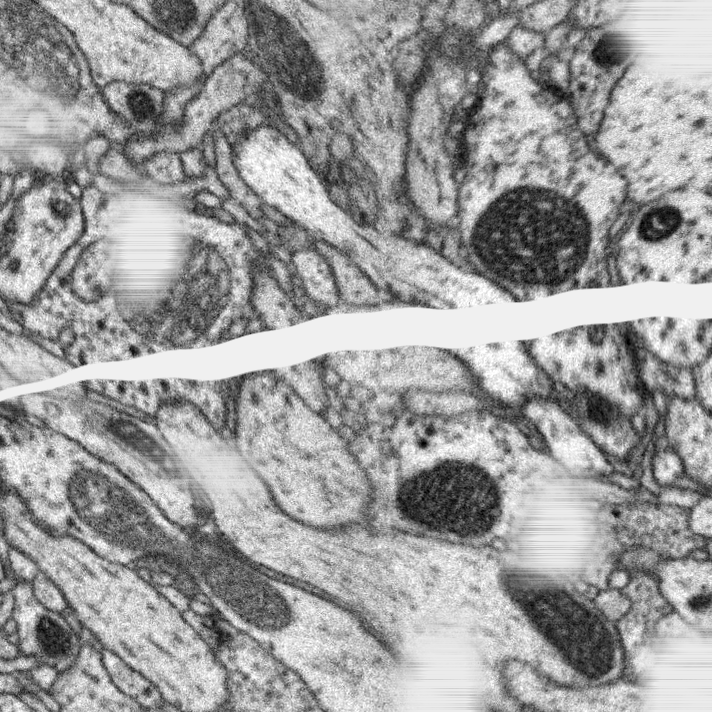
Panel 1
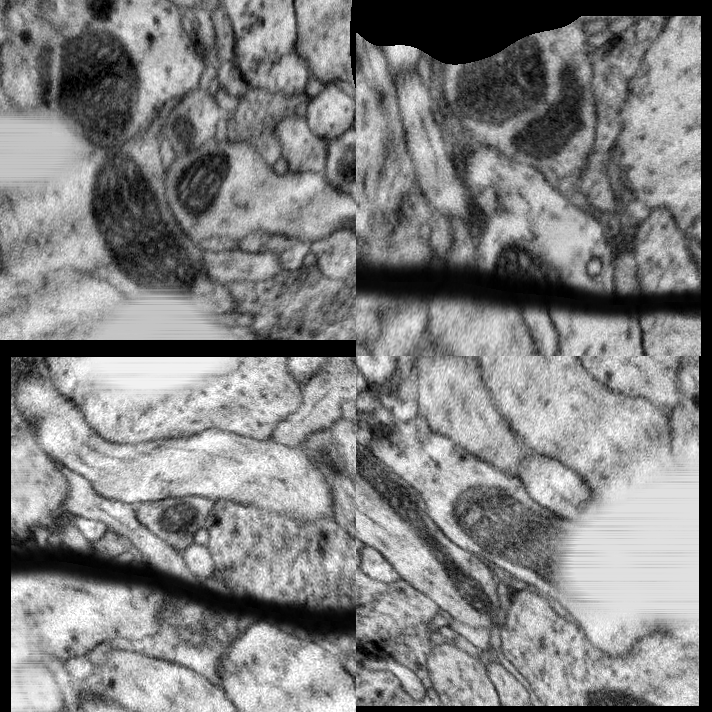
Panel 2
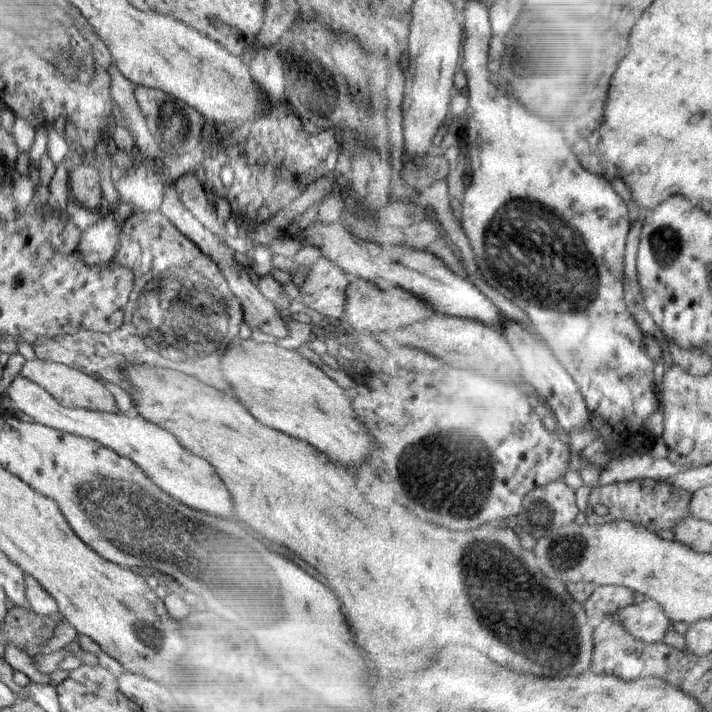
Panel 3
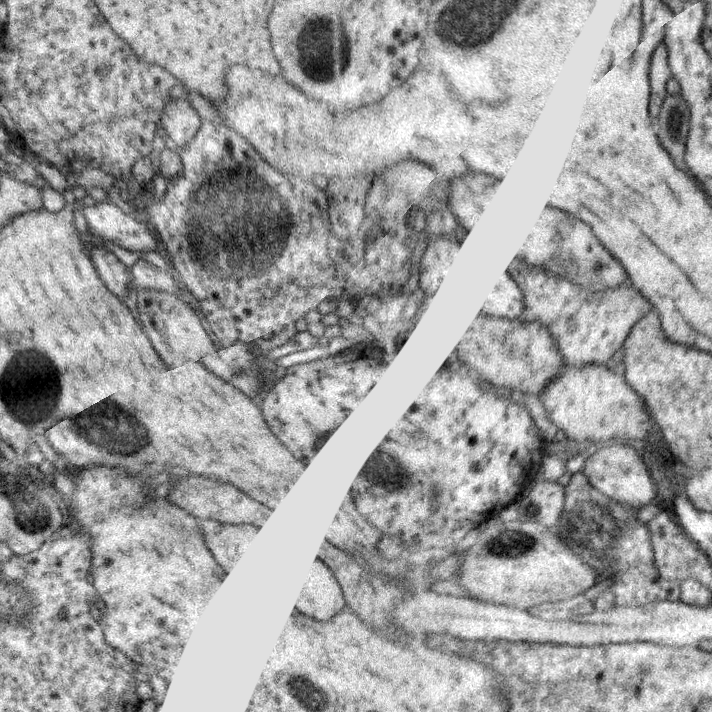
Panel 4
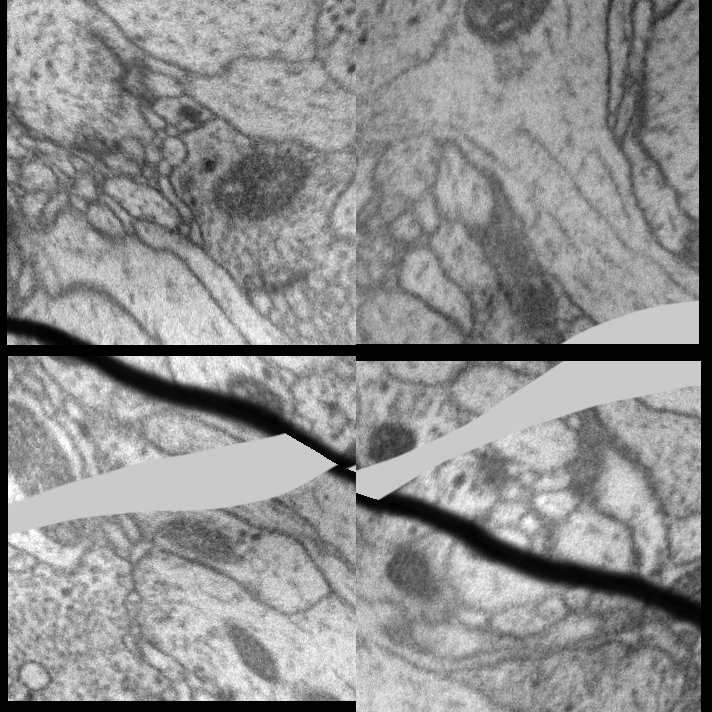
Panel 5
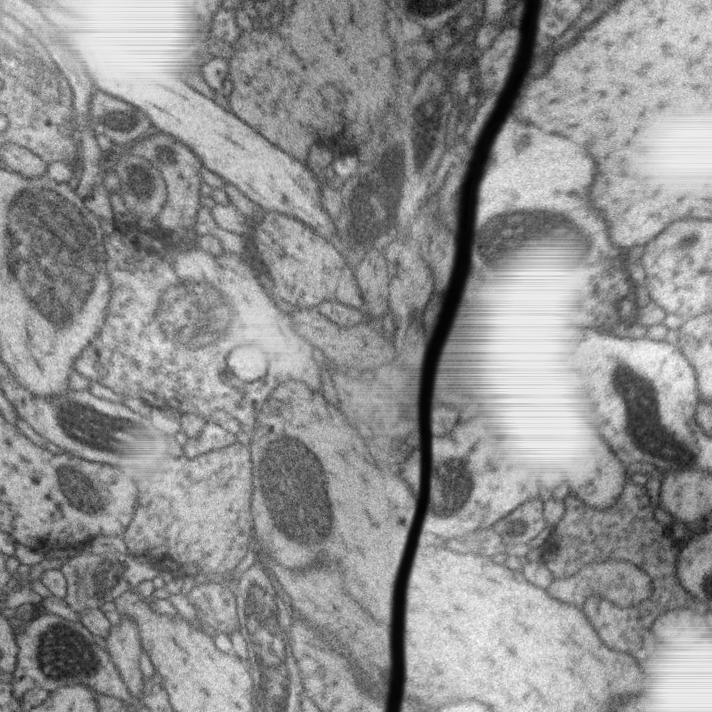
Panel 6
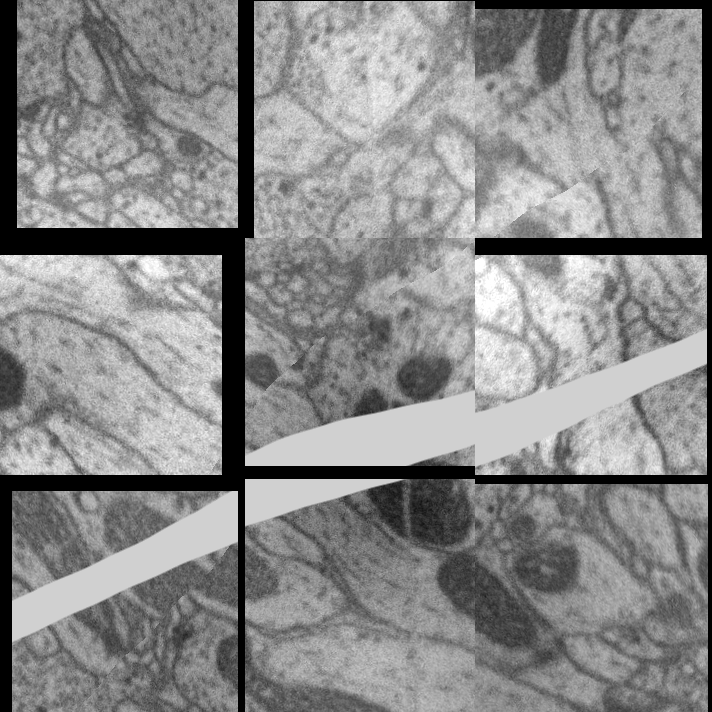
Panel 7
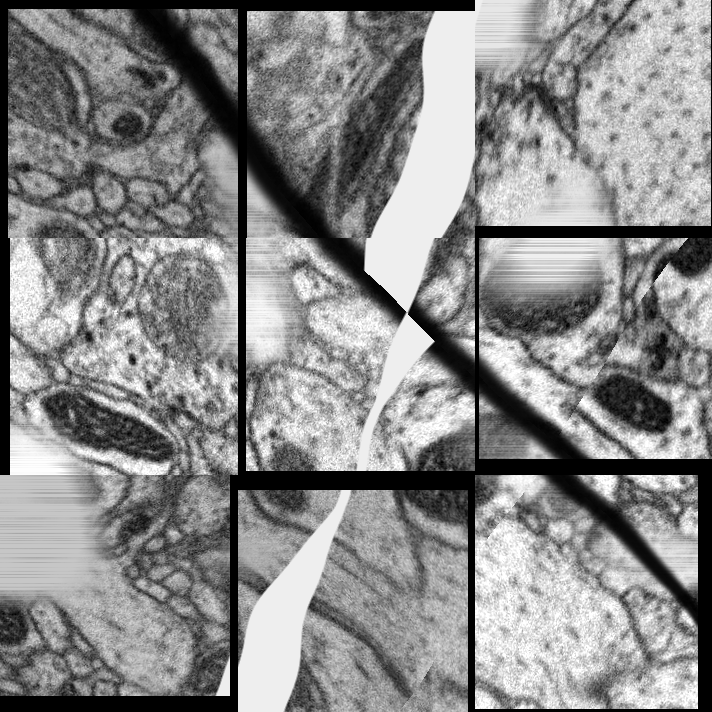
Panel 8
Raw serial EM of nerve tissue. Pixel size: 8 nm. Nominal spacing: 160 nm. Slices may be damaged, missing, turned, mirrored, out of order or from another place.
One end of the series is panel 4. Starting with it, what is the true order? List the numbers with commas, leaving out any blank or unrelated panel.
4, 5, 7, 2, 3, 1, 8, 6

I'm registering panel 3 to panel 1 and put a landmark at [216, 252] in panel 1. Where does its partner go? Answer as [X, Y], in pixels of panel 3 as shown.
[217, 287]

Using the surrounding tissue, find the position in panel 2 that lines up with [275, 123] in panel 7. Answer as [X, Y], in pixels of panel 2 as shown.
[307, 470]

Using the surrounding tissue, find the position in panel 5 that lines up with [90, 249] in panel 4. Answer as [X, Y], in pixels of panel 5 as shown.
[107, 225]

